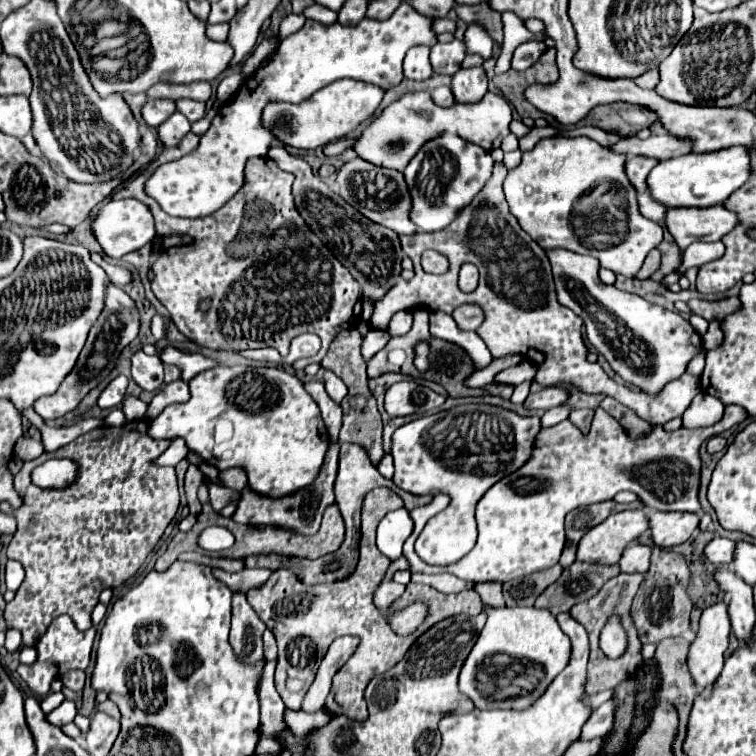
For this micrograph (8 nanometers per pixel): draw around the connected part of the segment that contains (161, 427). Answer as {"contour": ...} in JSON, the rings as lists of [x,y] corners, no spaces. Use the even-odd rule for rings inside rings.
{"contour":[[[217,365],[215,369],[207,369],[195,375],[189,381],[189,389],[191,399],[187,403],[167,407],[157,419],[149,423],[151,437],[167,439],[167,433],[179,433],[191,451],[195,451],[207,463],[215,465],[219,471],[235,465],[243,467],[249,477],[249,487],[261,495],[285,497],[317,479],[317,471],[325,461],[329,437],[317,403],[307,395],[307,391],[303,391],[303,383],[295,375],[275,367]]]}

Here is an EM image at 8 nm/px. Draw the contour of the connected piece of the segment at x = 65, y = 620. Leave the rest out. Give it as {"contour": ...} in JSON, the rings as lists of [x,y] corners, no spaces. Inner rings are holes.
{"contour":[[[68,615],[59,616],[52,621],[46,633],[36,643],[35,648],[37,648],[38,653],[37,661],[33,665],[19,665],[17,673],[21,675],[21,679],[31,687],[31,691],[37,697],[45,697],[49,693],[51,681],[57,675],[63,675],[69,669],[81,669],[81,671],[87,669],[95,635],[95,627],[81,632],[75,627],[75,624]]]}

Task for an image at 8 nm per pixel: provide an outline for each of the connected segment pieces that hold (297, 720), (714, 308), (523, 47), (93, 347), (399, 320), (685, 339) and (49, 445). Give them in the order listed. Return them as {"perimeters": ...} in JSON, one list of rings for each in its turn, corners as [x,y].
{"perimeters":[[[[286,709],[285,722],[291,725],[291,729],[295,731],[295,737],[299,739],[301,735],[309,733],[313,727],[321,727],[331,719],[329,711],[317,711],[317,713],[301,713],[301,711],[292,711]]],[[[727,297],[727,299],[719,301],[691,299],[689,307],[695,315],[701,315],[707,321],[717,319],[721,323],[729,313],[735,313],[737,309],[741,309],[741,301],[739,301],[739,297]]],[[[527,41],[527,43],[521,43],[515,51],[513,51],[513,57],[511,57],[511,69],[515,71],[525,71],[529,69],[537,59],[539,55],[545,51],[545,43],[541,41]]],[[[109,283],[107,295],[105,295],[105,309],[101,311],[97,323],[91,327],[87,343],[85,343],[73,371],[63,379],[63,383],[59,385],[59,389],[53,395],[37,399],[33,409],[43,419],[59,419],[65,413],[73,411],[79,405],[79,401],[111,373],[111,369],[115,367],[115,363],[121,355],[121,349],[125,349],[137,337],[137,331],[139,331],[139,313],[137,313],[135,303],[131,301],[131,297],[123,289]]],[[[399,311],[399,313],[395,313],[391,323],[389,323],[389,335],[397,337],[397,335],[409,333],[411,323],[413,323],[413,313],[411,311]]],[[[563,249],[547,251],[547,257],[553,267],[559,303],[583,319],[589,343],[607,359],[611,369],[623,381],[647,395],[659,395],[661,387],[665,387],[669,379],[679,379],[689,361],[703,353],[701,335],[683,315],[653,305],[635,293],[605,285],[597,275],[597,259]]],[[[83,419],[75,425],[69,425],[69,427],[49,427],[49,425],[41,425],[41,441],[43,441],[43,447],[45,451],[51,451],[51,449],[59,449],[63,443],[69,443],[73,439],[77,439],[79,435],[99,427],[103,421],[101,419]]]]}

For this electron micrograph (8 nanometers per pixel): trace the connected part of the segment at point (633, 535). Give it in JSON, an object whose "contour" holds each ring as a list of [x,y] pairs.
{"contour":[[[643,511],[613,513],[581,537],[577,545],[577,561],[617,563],[625,545],[637,539],[647,527]]]}

